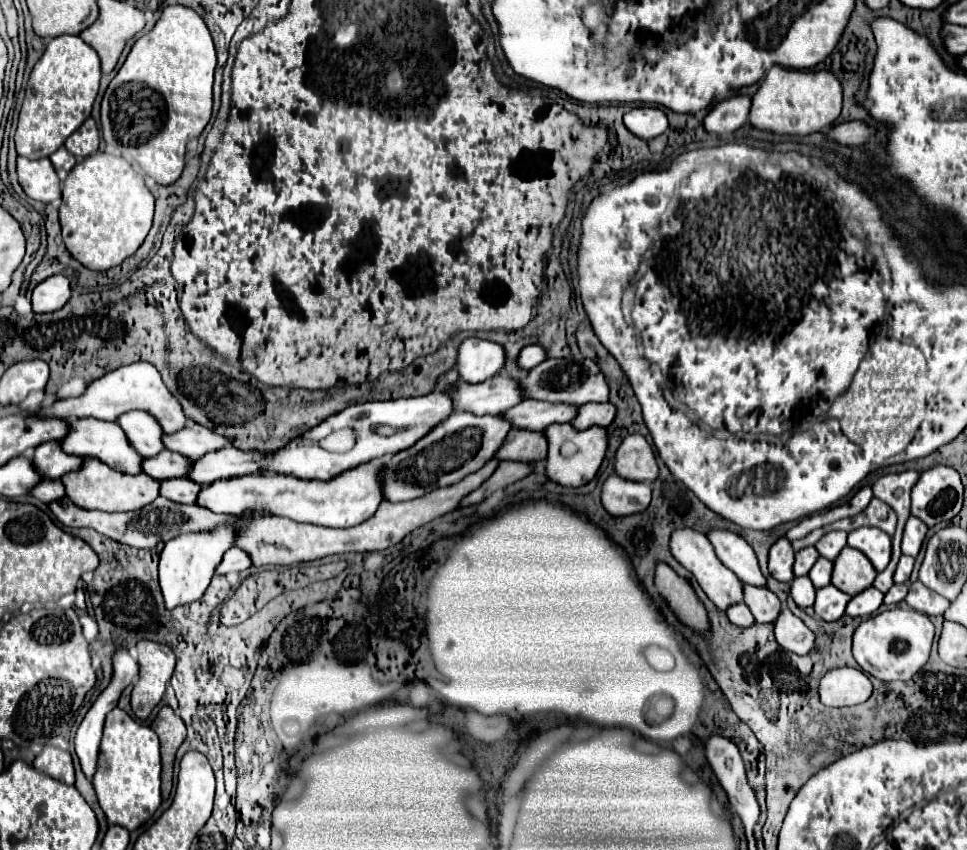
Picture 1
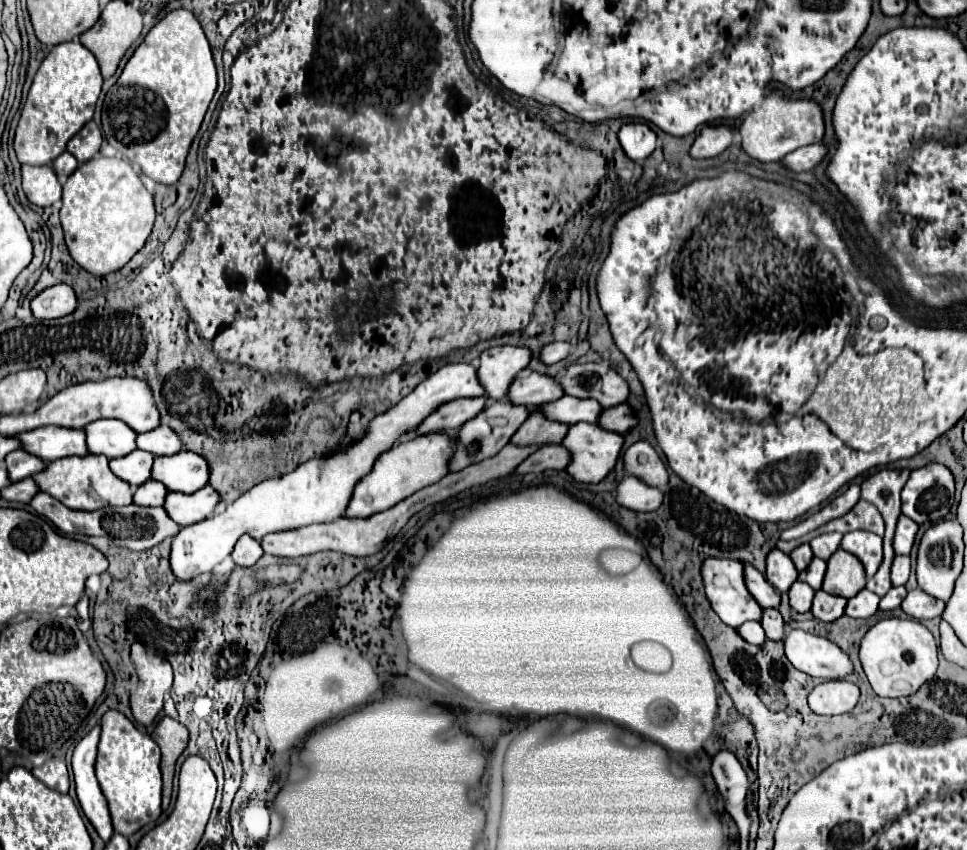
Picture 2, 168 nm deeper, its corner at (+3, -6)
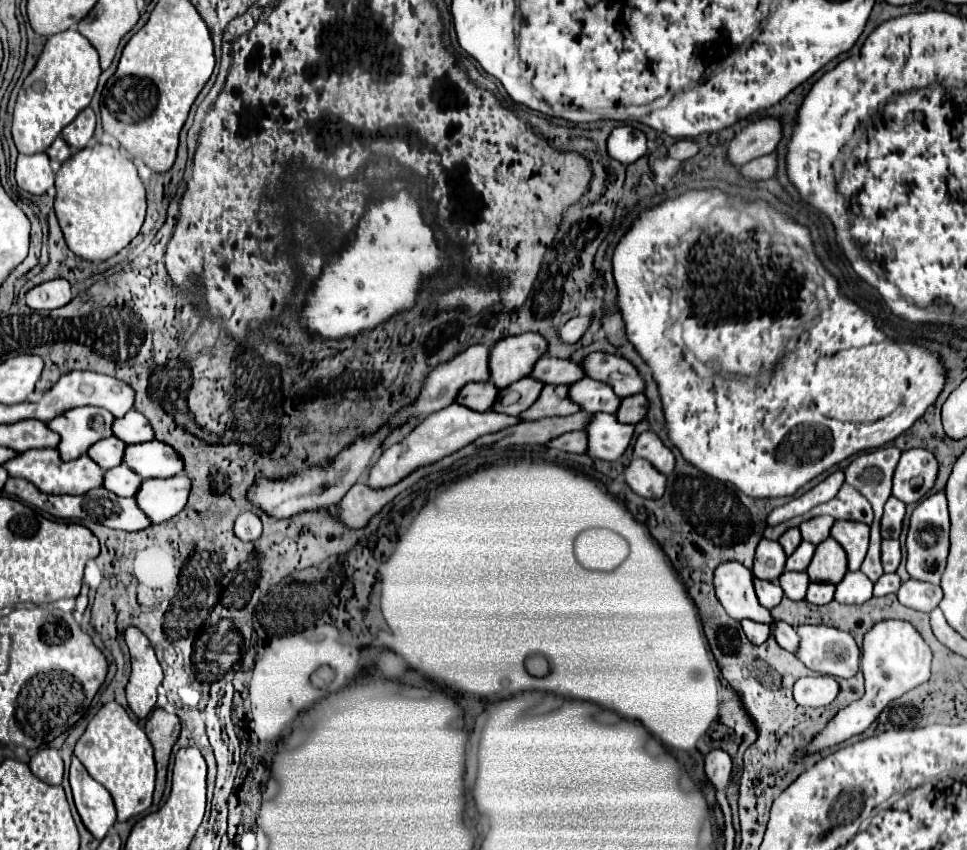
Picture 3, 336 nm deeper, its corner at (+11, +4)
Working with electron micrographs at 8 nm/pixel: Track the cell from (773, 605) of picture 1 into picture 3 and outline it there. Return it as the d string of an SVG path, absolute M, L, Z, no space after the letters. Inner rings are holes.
M780 621L780 623L772 623L772 635L776 637L778 645L784 647L786 651L790 653L796 653L798 651L798 645L800 645L800 637L796 633L796 627Z

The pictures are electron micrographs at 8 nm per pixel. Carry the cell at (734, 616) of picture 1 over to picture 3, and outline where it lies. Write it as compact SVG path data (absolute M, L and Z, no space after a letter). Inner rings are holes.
M748 619L742 621L742 629L746 633L746 637L754 643L754 645L762 645L768 637L770 637L770 625L762 625L762 623L752 623Z

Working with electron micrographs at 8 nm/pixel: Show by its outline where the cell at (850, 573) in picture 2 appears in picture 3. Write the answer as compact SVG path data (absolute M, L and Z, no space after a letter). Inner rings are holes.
M828 537L816 547L814 559L806 569L810 581L824 581L824 583L834 583L834 585L840 583L846 571L848 571L846 553L840 547L840 543L836 543L832 537Z

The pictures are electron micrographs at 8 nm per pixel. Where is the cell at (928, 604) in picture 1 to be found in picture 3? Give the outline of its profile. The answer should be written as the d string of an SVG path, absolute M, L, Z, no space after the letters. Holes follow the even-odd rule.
M918 579L904 581L896 595L904 607L910 607L922 613L930 613L932 609L936 609L944 597L940 585L932 585L932 583L918 581Z

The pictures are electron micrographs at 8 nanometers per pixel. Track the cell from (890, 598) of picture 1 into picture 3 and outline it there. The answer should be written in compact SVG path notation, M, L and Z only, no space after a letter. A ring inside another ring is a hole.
M884 573L874 583L874 597L884 597L884 595L890 595L890 593L896 593L898 587L900 587L898 573Z

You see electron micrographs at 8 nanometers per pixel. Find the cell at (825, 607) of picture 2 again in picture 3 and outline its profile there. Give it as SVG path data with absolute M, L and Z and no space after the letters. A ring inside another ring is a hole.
M810 583L806 601L814 605L826 605L834 599L834 585L832 583Z

